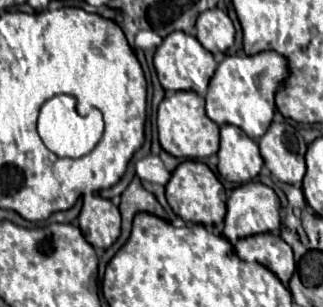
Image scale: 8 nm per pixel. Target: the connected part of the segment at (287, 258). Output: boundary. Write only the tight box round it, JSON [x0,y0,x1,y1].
[236,233,294,285]

